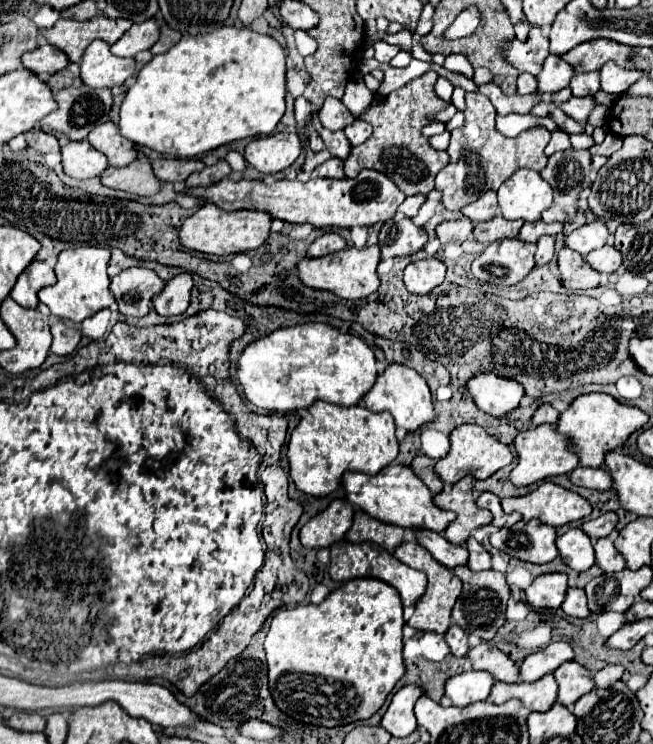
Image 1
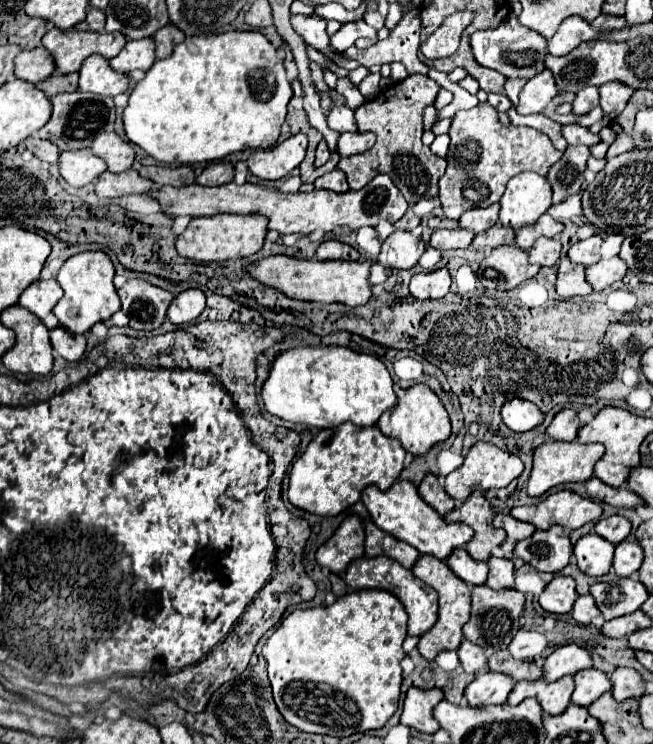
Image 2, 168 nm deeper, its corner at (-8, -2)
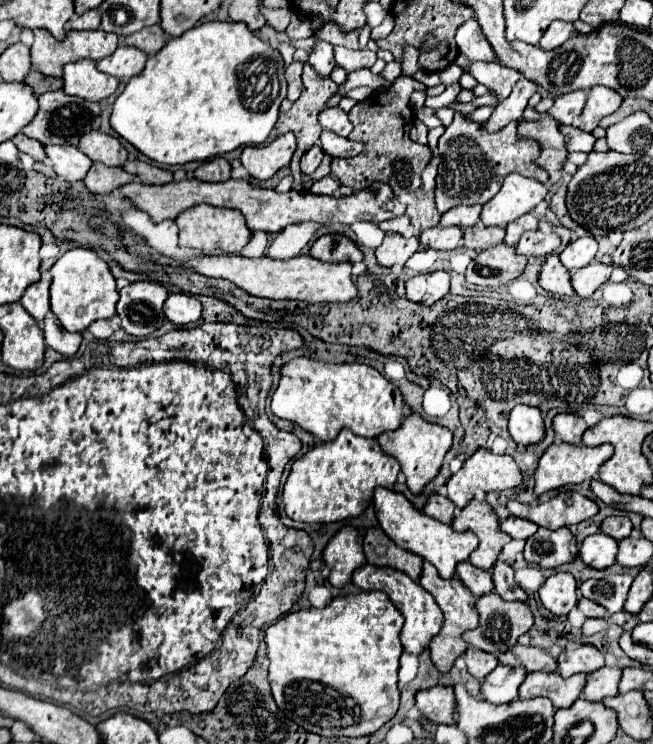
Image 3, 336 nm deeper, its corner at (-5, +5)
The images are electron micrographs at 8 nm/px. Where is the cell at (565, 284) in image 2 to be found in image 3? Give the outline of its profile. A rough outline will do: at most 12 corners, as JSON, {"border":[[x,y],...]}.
{"border":[[556,254],[538,274],[538,284],[558,296],[574,296],[570,274]]}

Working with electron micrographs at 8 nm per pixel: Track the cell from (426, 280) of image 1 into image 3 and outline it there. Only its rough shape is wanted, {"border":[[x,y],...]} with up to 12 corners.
{"border":[[428,272],[406,282],[406,298],[424,306],[450,290],[448,272]]}

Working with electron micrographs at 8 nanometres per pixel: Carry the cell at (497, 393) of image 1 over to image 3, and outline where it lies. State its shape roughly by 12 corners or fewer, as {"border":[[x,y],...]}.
{"border":[[516,406],[510,412],[510,434],[530,446],[544,438],[538,408]]}

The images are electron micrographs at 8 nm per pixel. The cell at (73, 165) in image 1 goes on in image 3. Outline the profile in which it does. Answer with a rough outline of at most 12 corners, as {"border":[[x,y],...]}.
{"border":[[46,146],[56,176],[82,180],[92,166],[76,146]]}

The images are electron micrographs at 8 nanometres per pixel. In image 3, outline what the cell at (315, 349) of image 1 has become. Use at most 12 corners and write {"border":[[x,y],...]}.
{"border":[[294,358],[272,412],[320,442],[400,428],[406,402],[370,366]]}

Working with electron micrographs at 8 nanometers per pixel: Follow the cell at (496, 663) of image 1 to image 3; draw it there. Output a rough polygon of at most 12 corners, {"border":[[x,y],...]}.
{"border":[[516,644],[498,656],[506,666],[526,672],[554,672],[558,666],[546,650]]}

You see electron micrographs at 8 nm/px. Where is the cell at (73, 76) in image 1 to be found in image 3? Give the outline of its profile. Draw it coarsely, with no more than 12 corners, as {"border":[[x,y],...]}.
{"border":[[36,70],[28,72],[28,84],[36,96],[50,90],[60,90],[60,78],[40,76]]}

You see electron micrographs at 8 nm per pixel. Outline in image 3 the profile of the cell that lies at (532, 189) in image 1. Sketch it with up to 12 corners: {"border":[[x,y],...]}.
{"border":[[508,174],[482,206],[484,226],[506,226],[534,210],[548,188]]}

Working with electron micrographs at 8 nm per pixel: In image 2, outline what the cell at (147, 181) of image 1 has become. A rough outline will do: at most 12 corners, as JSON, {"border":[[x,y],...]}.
{"border":[[135,169],[105,171],[95,183],[99,197],[147,195],[151,179]]}

